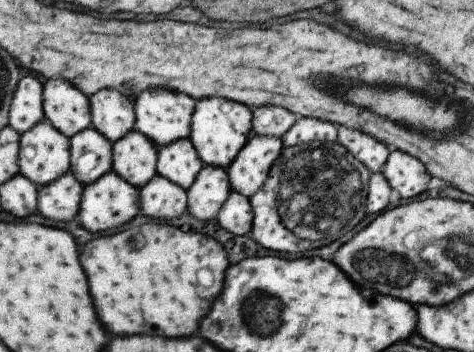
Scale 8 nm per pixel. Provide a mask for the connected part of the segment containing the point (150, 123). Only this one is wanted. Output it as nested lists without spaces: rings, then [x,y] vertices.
[[[145,90],[143,94],[139,94],[137,100],[134,100],[134,105],[136,114],[134,130],[147,136],[157,148],[166,147],[176,140],[190,138],[192,116],[195,112],[193,98],[185,94],[173,94],[171,90]]]

